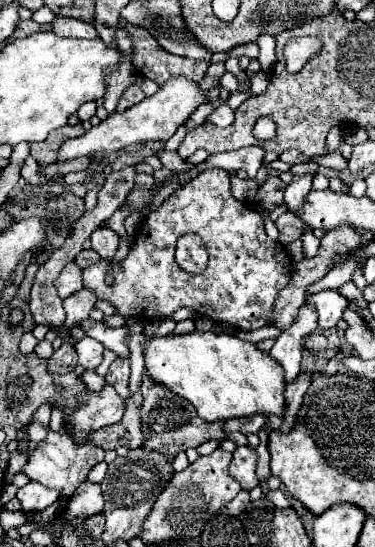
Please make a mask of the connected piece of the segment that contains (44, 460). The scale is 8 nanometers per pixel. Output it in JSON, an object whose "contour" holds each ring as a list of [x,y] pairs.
{"contour":[[[49,432],[49,436],[45,438],[45,442],[41,442],[37,446],[37,450],[33,454],[29,454],[29,462],[23,468],[23,474],[29,476],[31,480],[47,486],[47,488],[55,488],[59,490],[61,498],[63,496],[71,496],[77,486],[87,478],[87,472],[104,461],[104,450],[91,443],[86,443],[83,446],[73,444],[73,440],[67,434],[55,434]]]}

